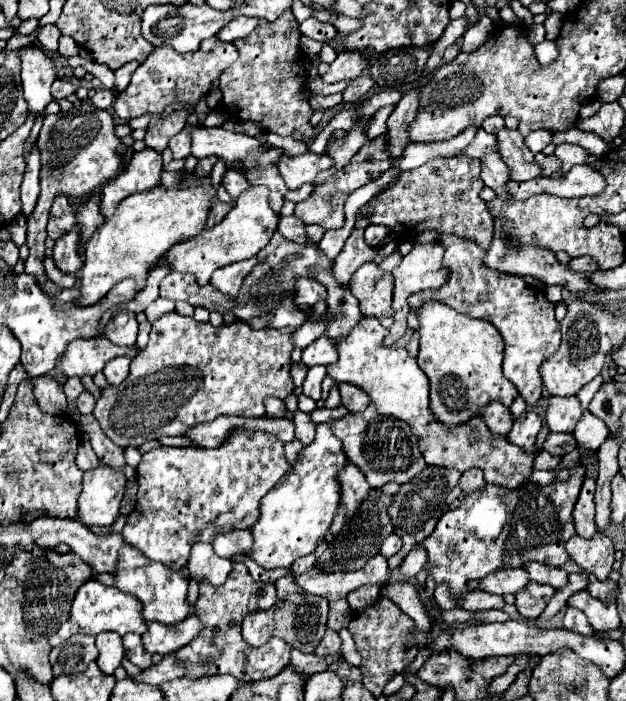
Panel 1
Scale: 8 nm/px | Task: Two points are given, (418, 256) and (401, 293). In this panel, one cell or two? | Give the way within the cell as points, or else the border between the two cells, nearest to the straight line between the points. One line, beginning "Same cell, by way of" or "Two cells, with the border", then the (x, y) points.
Same cell, by way of (416, 276)

